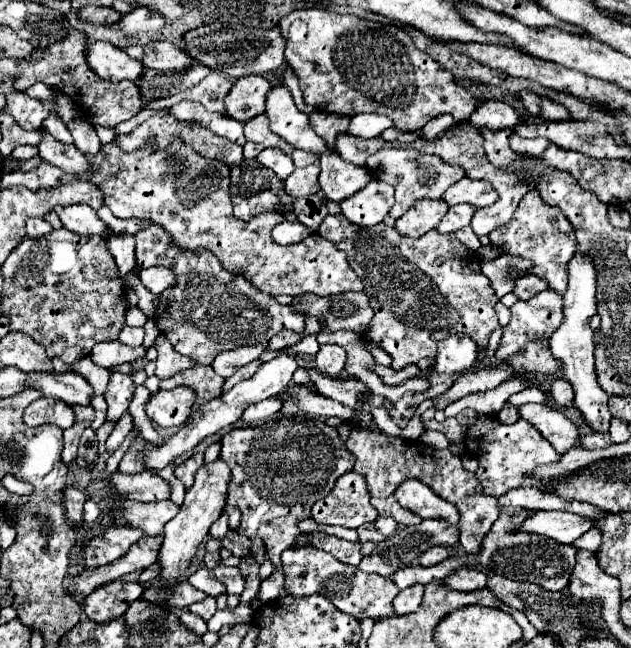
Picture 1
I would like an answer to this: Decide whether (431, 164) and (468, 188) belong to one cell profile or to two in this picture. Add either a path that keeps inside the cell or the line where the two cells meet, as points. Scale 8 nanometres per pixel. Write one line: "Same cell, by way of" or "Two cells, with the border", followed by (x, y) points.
Two cells, with the border (442, 198), (443, 195), (447, 192), (447, 189), (451, 188), (451, 185), (458, 184), (458, 182), (462, 181), (466, 176)

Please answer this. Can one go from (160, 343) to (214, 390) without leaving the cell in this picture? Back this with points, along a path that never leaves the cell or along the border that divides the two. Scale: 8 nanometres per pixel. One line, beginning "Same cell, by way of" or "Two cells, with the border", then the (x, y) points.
Two cells, with the border (161, 379), (172, 377), (175, 373), (180, 373), (185, 369), (190, 369), (194, 364)

